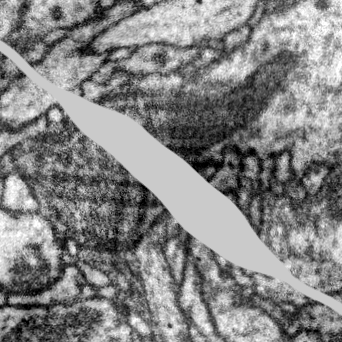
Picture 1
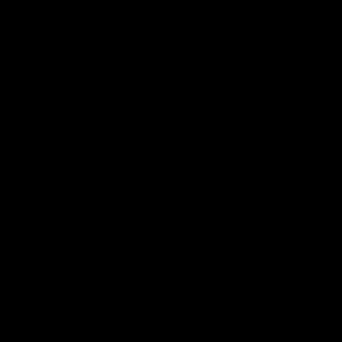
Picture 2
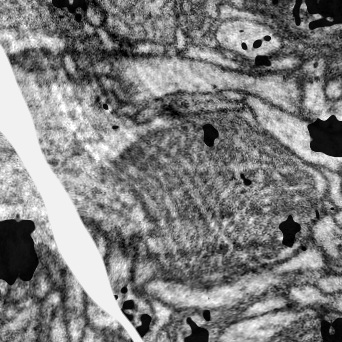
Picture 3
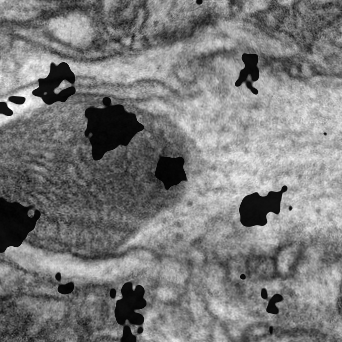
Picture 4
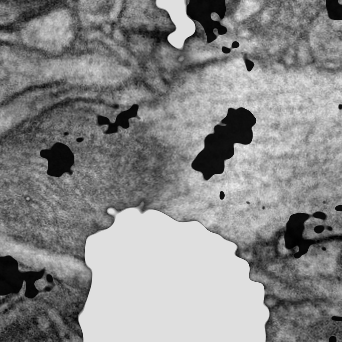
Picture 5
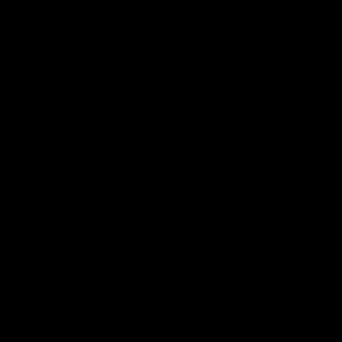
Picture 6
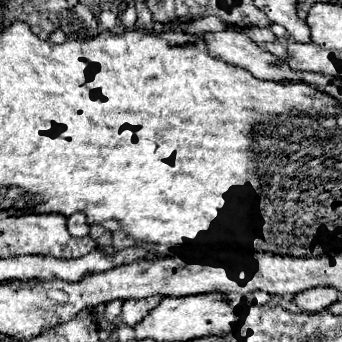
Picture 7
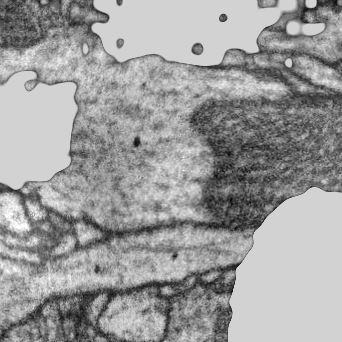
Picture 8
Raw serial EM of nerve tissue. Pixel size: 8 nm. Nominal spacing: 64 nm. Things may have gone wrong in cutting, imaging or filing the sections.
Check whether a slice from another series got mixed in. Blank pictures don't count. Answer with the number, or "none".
none

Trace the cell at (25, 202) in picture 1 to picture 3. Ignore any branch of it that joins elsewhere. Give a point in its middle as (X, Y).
(327, 234)

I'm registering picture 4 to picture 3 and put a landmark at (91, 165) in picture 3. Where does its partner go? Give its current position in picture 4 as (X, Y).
(225, 161)

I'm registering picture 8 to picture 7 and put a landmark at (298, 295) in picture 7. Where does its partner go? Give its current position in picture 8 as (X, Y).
(230, 270)

